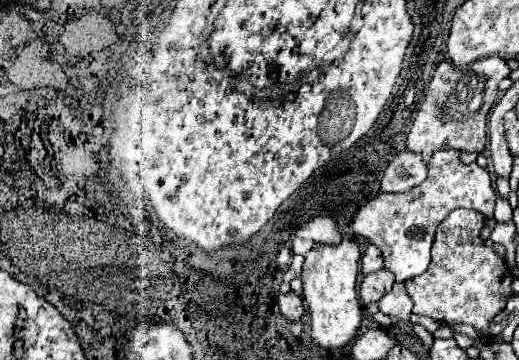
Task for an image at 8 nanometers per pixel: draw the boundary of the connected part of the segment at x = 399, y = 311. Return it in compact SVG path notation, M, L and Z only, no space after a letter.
M394 284L394 288L378 302L382 314L396 318L396 320L410 320L412 314L412 300L406 294L404 284Z

